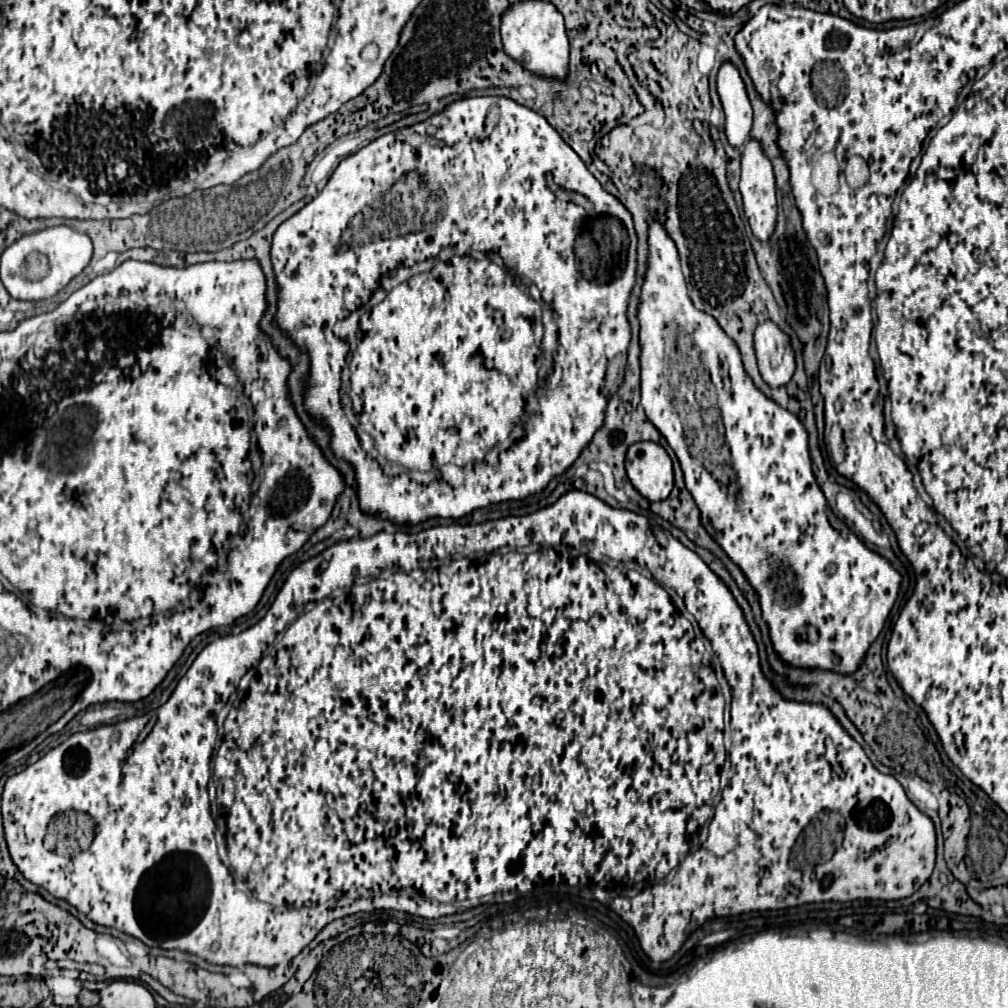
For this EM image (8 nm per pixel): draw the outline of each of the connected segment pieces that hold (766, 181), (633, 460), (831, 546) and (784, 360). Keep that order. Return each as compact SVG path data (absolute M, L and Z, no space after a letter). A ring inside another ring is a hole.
M749 138L743 148L741 148L741 182L739 190L743 196L743 210L749 220L749 226L753 234L761 240L767 242L769 236L773 234L775 228L775 218L777 218L777 202L775 202L775 176L773 176L773 166L771 160L763 154L763 146L755 142L755 138Z
M635 442L625 458L627 478L635 490L651 502L665 500L673 488L673 466L663 446L655 442Z
M659 220L649 222L647 244L649 244L647 270L641 286L639 312L637 312L641 326L639 330L641 406L645 408L649 422L663 434L663 438L679 458L685 476L685 486L701 510L701 522L705 530L725 550L725 554L743 570L749 584L757 592L763 620L769 626L769 636L777 656L787 666L793 668L831 670L837 674L851 676L865 662L865 654L869 646L883 630L889 610L893 608L899 596L901 574L891 566L887 558L869 550L855 534L851 540L849 526L843 520L837 520L837 516L831 512L811 468L809 436L805 426L799 422L799 418L795 418L795 414L783 410L781 406L775 406L775 402L771 402L771 398L767 398L751 382L749 374L743 370L743 360L735 342L727 338L727 334L715 322L713 316L693 306L687 294L687 284L681 272L675 242L671 242L665 226ZM671 330L681 330L693 338L693 342L701 350L703 366L709 370L711 382L717 388L717 402L725 424L725 442L729 444L731 464L737 472L737 484L741 488L741 494L737 498L727 496L727 492L721 490L721 484L691 458L687 444L683 440L683 426L671 406L671 388L667 384L667 368L665 368L665 340L671 334ZM807 626L817 628L819 634L817 642L807 640L805 634Z
M771 320L755 330L755 352L763 380L771 386L785 386L795 372L795 352L791 338Z

